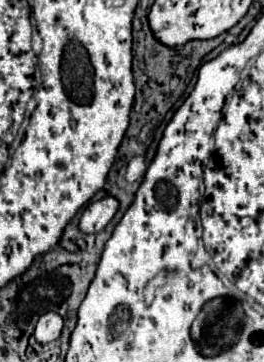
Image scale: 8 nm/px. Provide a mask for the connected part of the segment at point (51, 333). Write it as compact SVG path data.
M49 311L49 313L45 313L45 315L39 317L33 335L35 335L37 343L45 345L45 343L49 343L49 341L55 341L55 339L61 335L61 329L63 329L63 319L61 319L61 315Z

